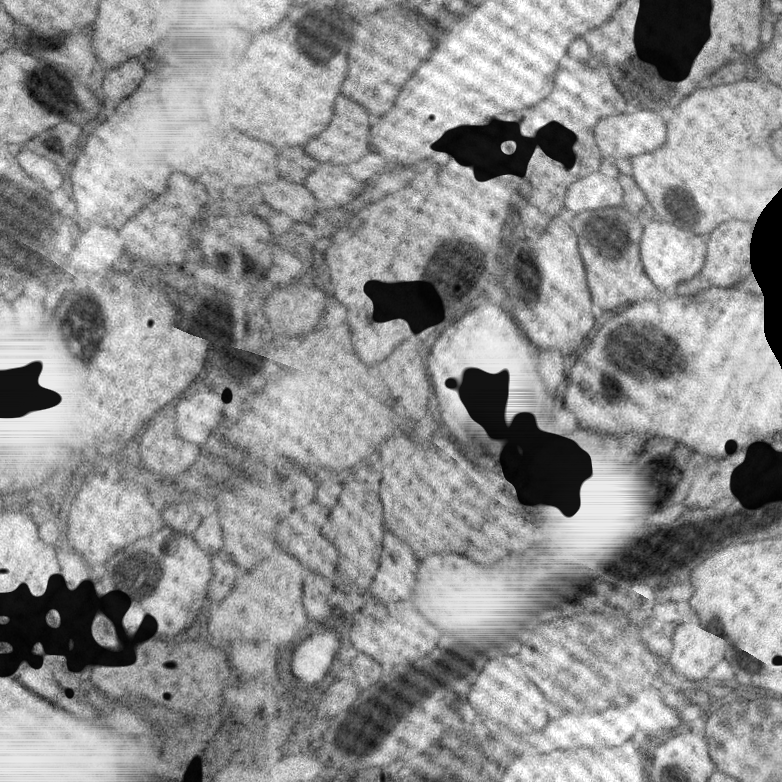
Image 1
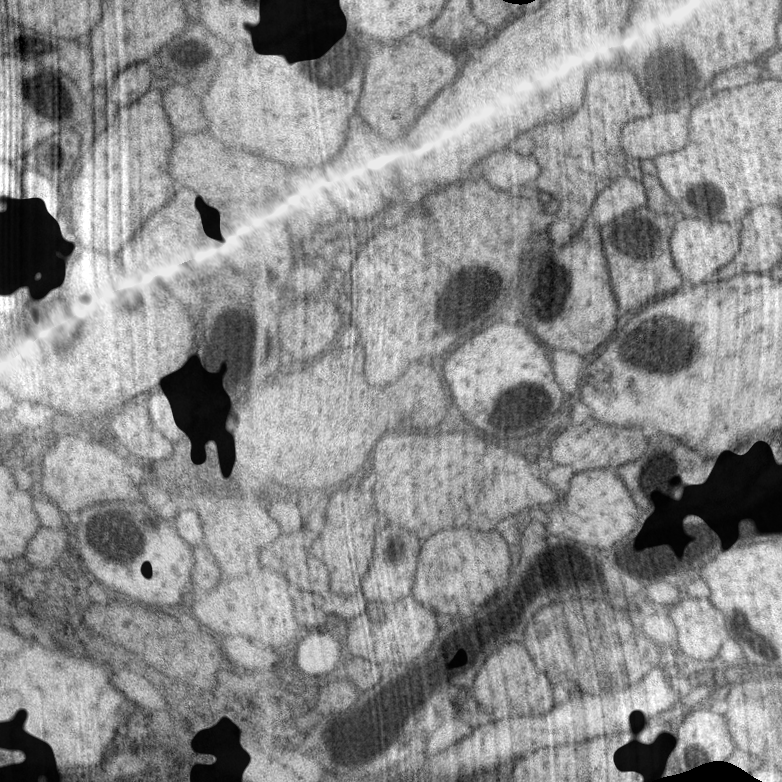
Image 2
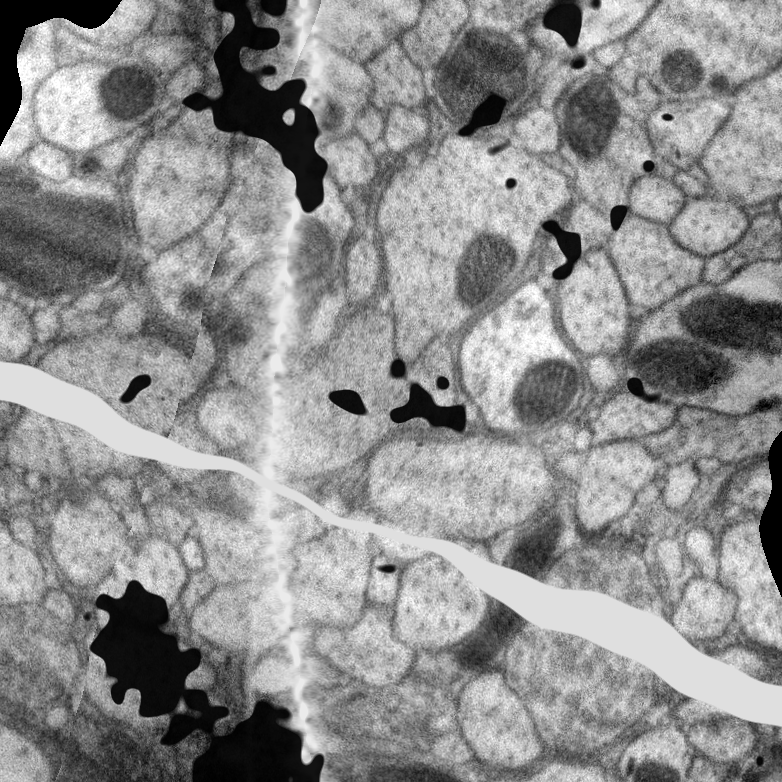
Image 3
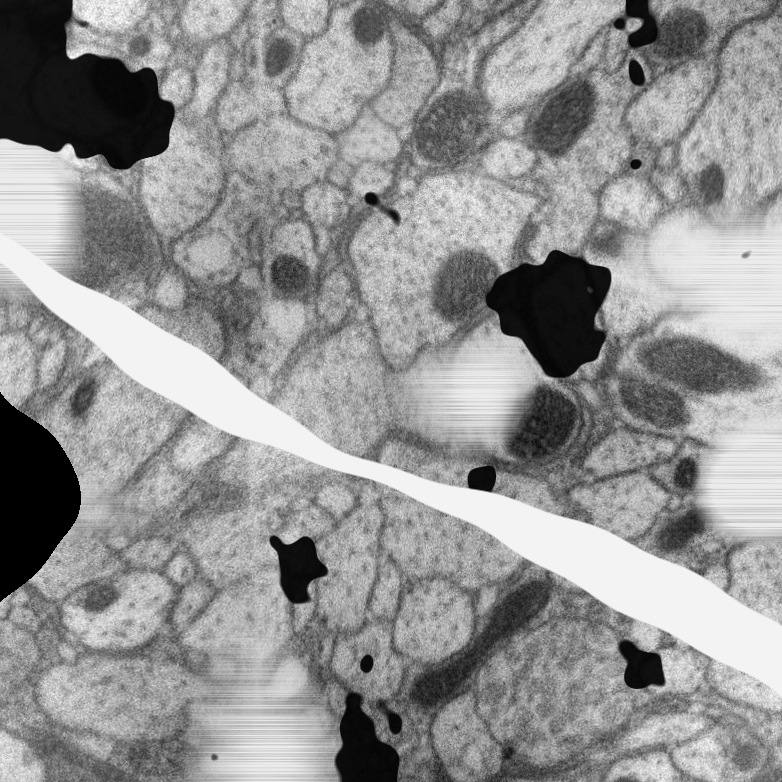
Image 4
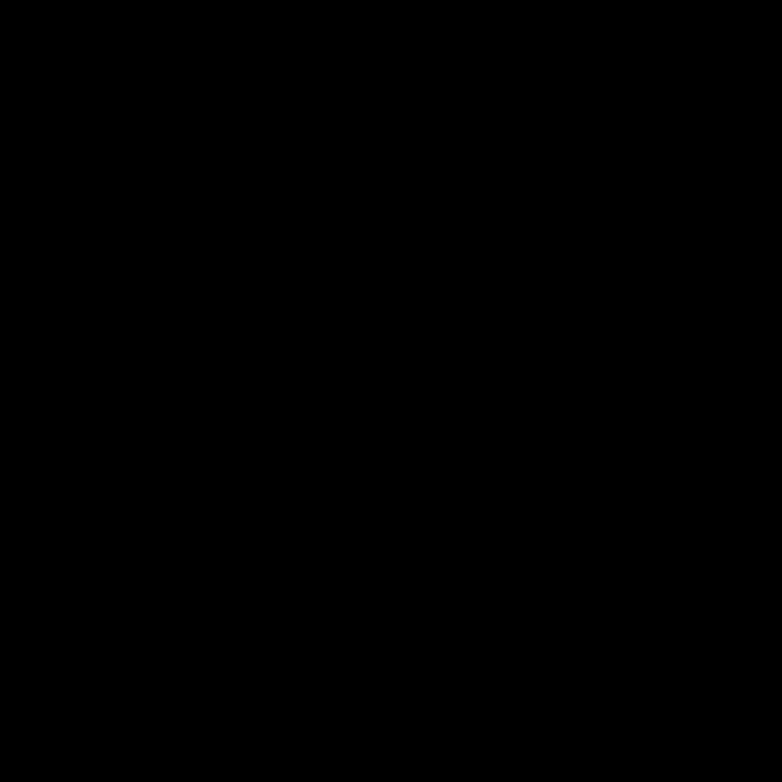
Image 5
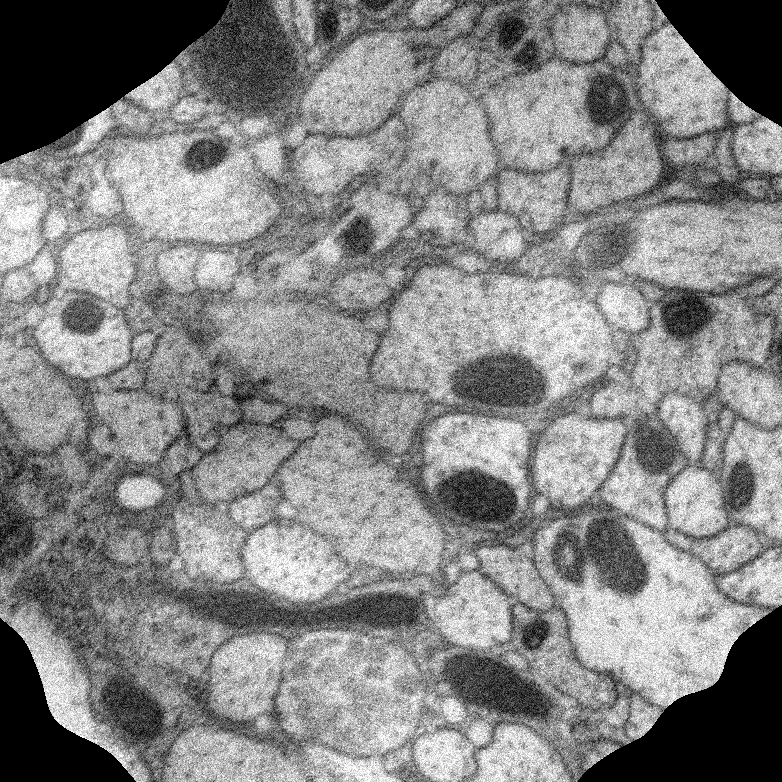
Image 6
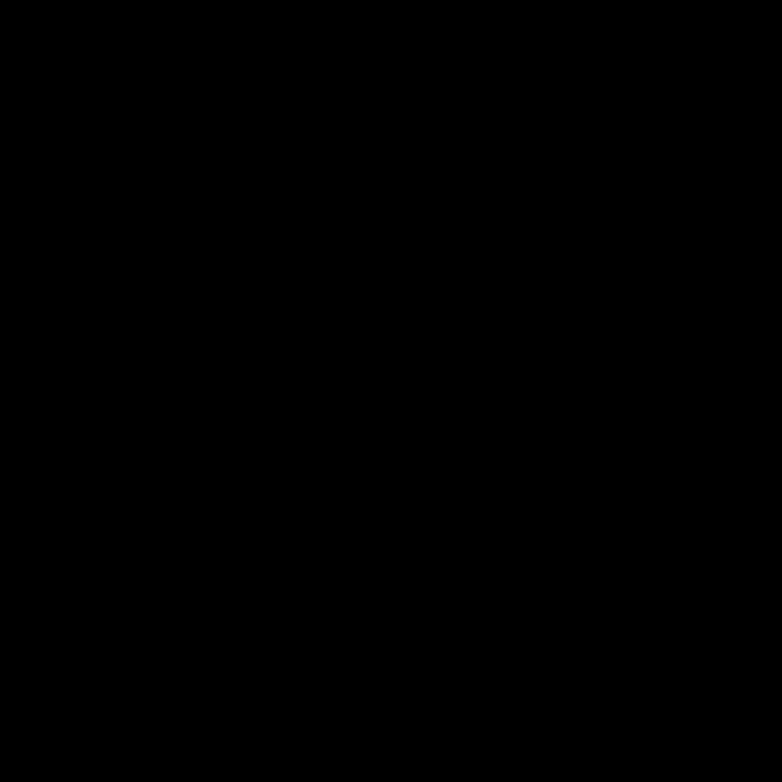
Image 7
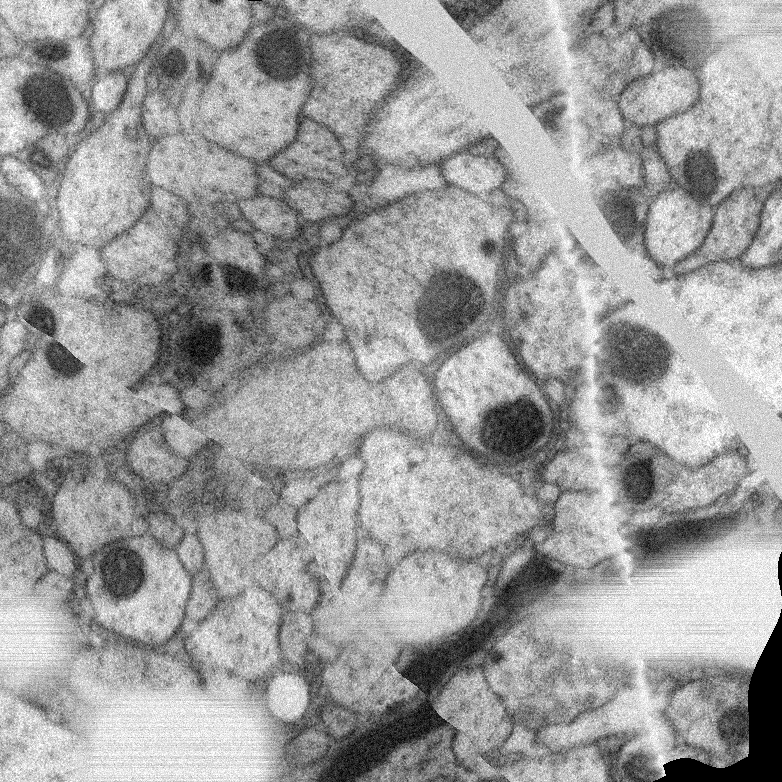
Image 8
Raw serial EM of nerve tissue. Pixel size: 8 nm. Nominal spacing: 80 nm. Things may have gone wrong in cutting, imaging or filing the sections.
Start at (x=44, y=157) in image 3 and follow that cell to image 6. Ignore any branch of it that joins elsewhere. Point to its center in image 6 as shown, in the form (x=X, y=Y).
(x=304, y=19)

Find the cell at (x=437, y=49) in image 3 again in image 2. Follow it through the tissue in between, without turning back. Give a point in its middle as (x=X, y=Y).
(x=404, y=77)

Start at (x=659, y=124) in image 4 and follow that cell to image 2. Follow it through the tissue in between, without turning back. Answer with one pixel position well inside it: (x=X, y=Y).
(x=666, y=132)

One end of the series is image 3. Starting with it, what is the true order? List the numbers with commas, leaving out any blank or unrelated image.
3, 4, 6, 8, 1, 2

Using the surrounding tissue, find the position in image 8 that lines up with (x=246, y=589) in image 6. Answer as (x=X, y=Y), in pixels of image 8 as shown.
(x=409, y=658)

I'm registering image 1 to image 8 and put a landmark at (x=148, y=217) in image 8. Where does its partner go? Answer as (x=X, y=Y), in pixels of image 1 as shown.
(x=171, y=201)

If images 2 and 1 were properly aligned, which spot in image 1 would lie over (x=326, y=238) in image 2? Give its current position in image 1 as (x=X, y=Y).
(x=297, y=229)

